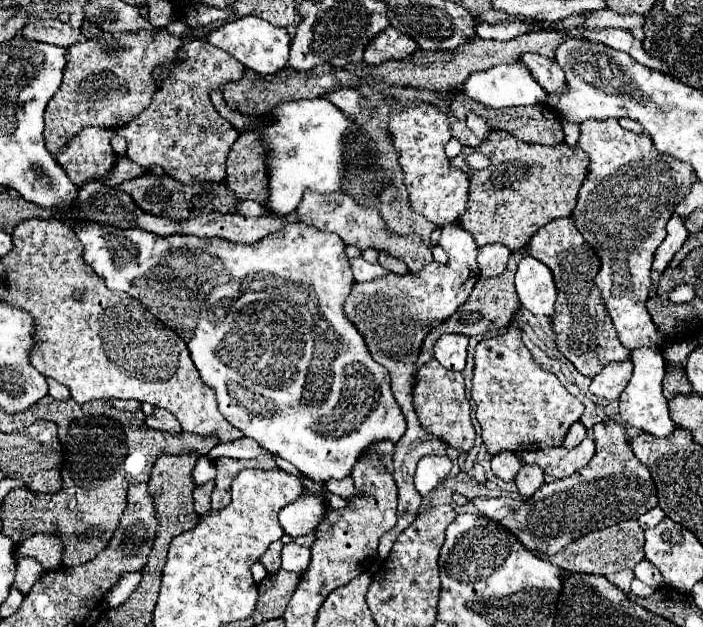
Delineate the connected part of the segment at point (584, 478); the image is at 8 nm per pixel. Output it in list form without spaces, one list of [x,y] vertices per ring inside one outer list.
[[[604,421],[594,427],[594,435],[596,455],[586,467],[576,471],[576,475],[558,479],[554,483],[544,483],[540,491],[536,491],[526,501],[510,497],[474,497],[474,507],[480,515],[498,521],[506,529],[510,529],[526,549],[548,555],[554,555],[554,551],[560,551],[588,531],[604,529],[628,519],[638,519],[642,513],[656,507],[658,497],[654,479],[650,477],[646,465],[640,463],[628,447],[624,427],[614,421]]]

